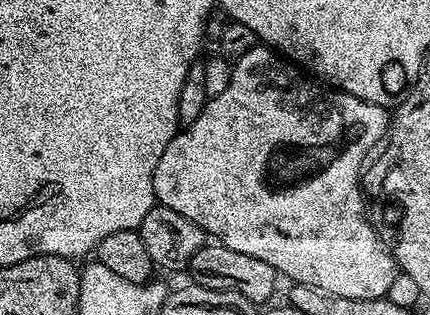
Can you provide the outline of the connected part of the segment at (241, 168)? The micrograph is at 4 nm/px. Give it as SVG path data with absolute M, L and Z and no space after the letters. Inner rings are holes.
M264 45L253 47L251 53L243 53L243 57L239 57L232 64L232 69L231 82L228 83L227 89L223 89L219 97L210 99L205 104L203 113L199 113L199 117L195 117L193 123L178 130L177 136L169 142L167 149L163 149L163 157L159 157L159 165L155 165L154 200L160 206L175 209L175 213L183 213L187 221L195 221L195 225L199 225L206 236L212 237L227 249L235 249L235 253L247 253L247 257L259 257L259 261L267 261L267 265L277 270L278 276L285 278L286 275L293 283L315 285L327 293L339 293L339 297L386 298L391 289L391 281L395 281L399 268L394 252L390 248L388 251L381 244L376 229L369 224L369 219L365 216L367 199L363 194L363 168L371 152L384 140L389 130L390 112L379 105L363 101L351 93L330 89L306 77L292 62L286 61L280 54L274 53Z

